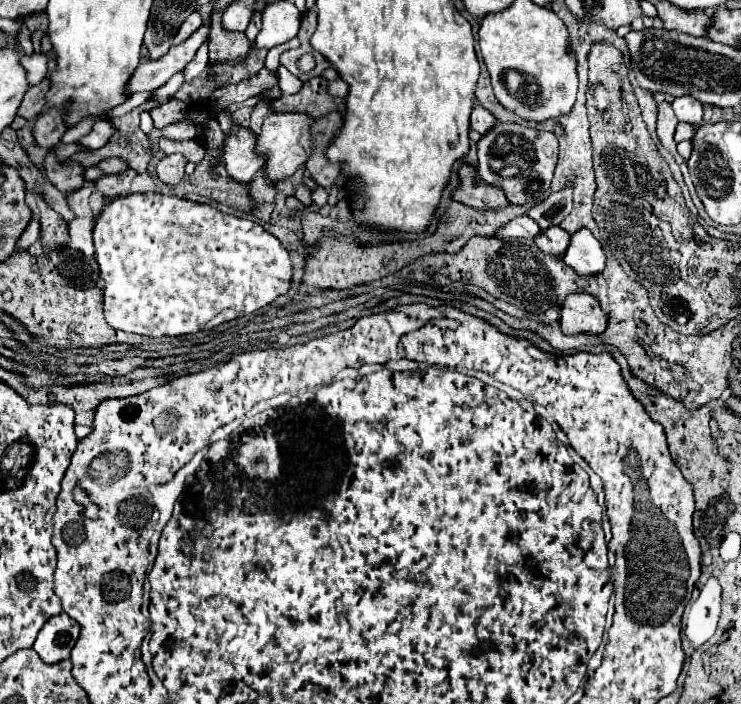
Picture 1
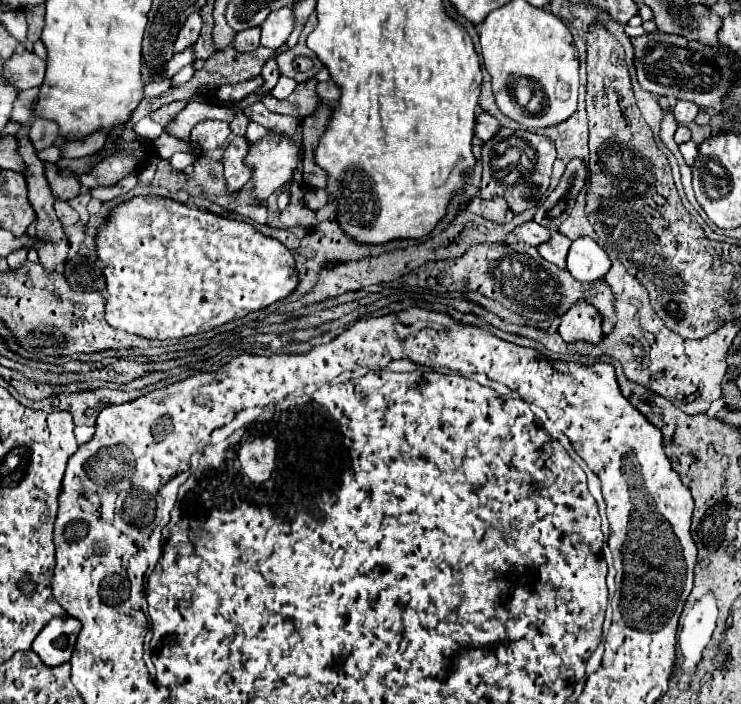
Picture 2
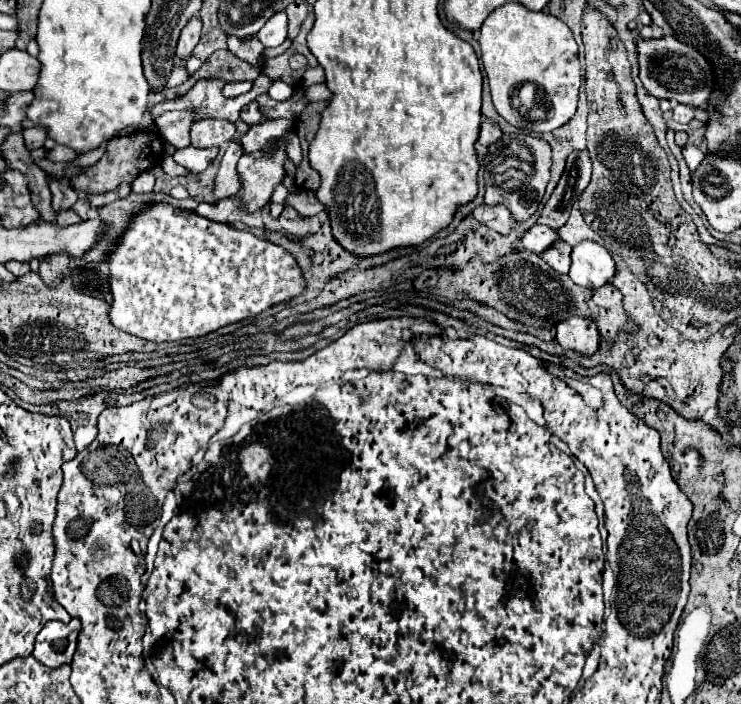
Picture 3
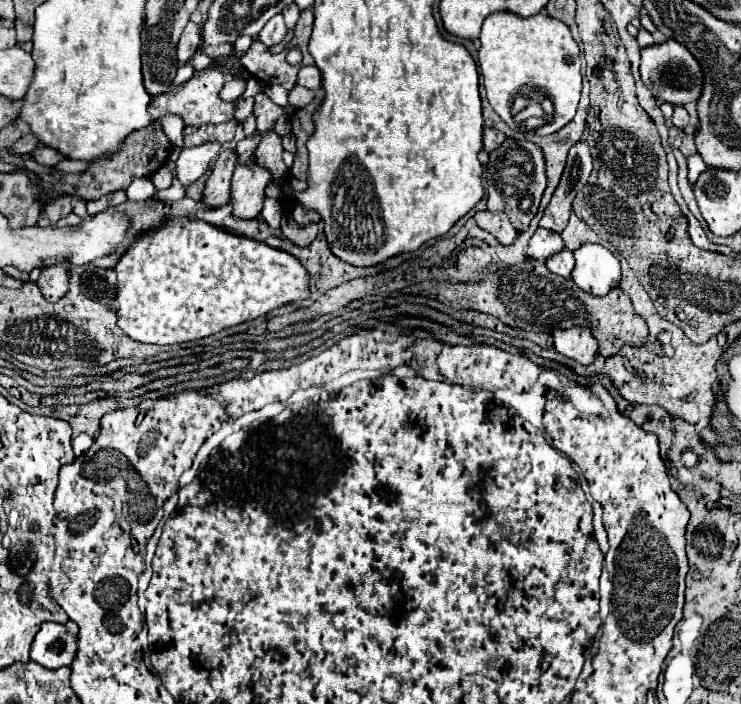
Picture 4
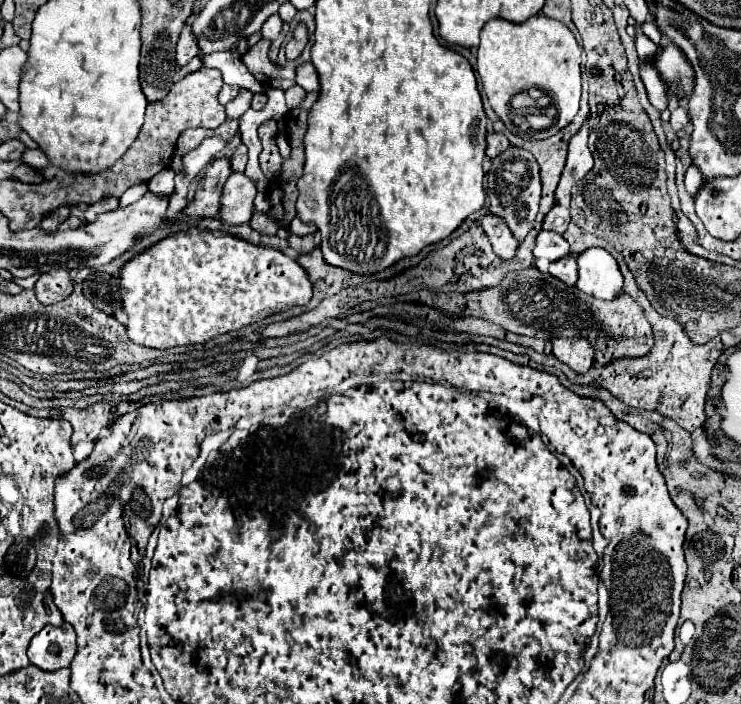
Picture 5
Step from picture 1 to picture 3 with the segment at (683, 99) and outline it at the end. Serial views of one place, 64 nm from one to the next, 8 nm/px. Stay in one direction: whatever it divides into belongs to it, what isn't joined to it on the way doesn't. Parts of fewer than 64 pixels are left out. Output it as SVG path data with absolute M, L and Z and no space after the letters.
M678 104L674 108L674 120L680 122L680 124L688 124L692 120L692 114L694 114L694 108L692 106L684 106L684 104Z

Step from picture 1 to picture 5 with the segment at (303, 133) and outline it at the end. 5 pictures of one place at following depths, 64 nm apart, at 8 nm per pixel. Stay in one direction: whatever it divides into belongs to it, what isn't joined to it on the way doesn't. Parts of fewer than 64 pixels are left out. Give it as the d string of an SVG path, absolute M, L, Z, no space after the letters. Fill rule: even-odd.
M240 88L240 90L238 90L238 96L224 106L224 108L226 108L226 116L228 116L228 118L238 118L238 116L242 116L242 114L250 108L250 100L252 100L252 92ZM232 174L228 176L224 184L224 192L220 198L220 222L228 226L246 224L252 218L254 210L254 196L256 186L252 180L248 180L244 174Z

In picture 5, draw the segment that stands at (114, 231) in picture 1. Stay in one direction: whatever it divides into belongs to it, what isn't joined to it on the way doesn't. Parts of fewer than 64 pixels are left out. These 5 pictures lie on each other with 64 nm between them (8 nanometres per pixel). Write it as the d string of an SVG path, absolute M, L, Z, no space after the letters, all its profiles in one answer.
M192 228L192 234L174 234L126 262L120 272L120 286L124 312L128 314L126 332L130 340L158 350L204 344L220 334L240 330L272 314L280 314L294 306L304 306L312 298L308 274L296 260L266 246L254 246L232 236L216 238L214 232L198 228Z

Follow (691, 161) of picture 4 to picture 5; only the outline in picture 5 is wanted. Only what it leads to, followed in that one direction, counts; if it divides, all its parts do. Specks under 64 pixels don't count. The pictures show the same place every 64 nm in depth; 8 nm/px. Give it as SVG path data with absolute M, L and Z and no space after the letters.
M690 166L686 170L686 192L690 196L696 196L700 186L702 186L702 174L700 174L700 170L696 166Z

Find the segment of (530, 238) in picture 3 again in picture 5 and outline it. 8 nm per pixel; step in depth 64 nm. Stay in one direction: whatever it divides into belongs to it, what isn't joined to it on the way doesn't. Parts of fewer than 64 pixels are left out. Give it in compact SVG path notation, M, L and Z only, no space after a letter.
M542 230L536 238L536 248L534 248L536 258L546 258L548 262L556 262L560 258L570 256L570 244L556 232L546 232Z

